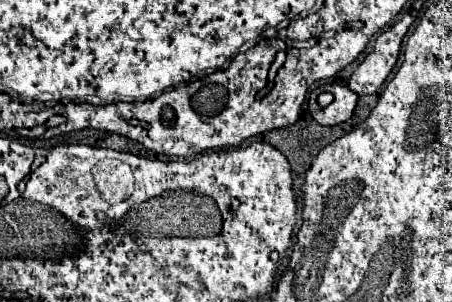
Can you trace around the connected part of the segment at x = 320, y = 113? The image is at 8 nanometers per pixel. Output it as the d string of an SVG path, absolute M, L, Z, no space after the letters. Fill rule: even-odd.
M328 83L328 85L322 85L312 91L308 109L320 125L338 125L352 117L356 103L358 103L358 95L354 91L350 91L346 85L330 85ZM322 91L330 91L334 95L334 101L328 107L320 107L316 101Z

